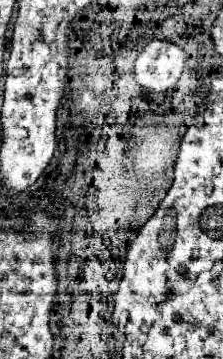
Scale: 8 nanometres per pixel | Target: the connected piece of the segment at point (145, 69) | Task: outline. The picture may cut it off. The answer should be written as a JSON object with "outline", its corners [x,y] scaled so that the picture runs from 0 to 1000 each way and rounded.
{"outline":[[[677,114],[605,170],[614,231],[659,253],[776,248],[830,181],[830,142],[767,114]]]}

